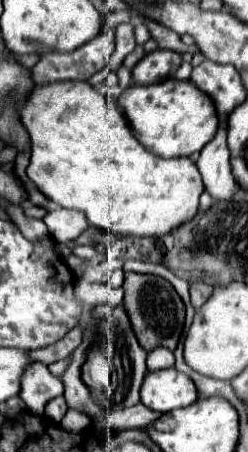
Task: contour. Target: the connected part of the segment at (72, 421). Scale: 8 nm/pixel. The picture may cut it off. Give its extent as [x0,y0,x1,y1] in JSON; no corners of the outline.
[60,410,92,432]

